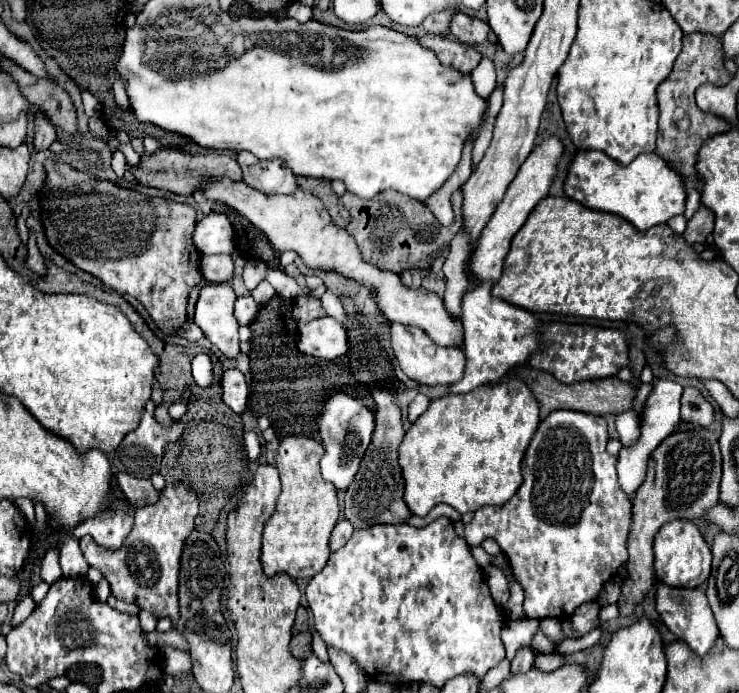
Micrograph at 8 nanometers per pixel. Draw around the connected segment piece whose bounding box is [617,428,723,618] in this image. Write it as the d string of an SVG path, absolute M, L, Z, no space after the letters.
M707 428L679 430L669 436L653 454L647 468L647 478L639 486L633 498L633 522L627 540L627 576L621 584L619 616L627 618L635 612L635 606L643 602L645 594L655 584L653 574L653 538L659 528L675 518L685 520L703 520L709 506L713 506L719 498L719 482L721 482L721 452L717 436Z

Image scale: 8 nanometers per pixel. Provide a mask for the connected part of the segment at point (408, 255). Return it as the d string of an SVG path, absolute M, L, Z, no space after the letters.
M393 190L381 192L371 200L361 200L359 196L345 192L341 200L345 208L351 212L351 224L347 226L347 230L357 240L363 258L371 264L377 264L383 270L393 270L395 274L401 274L411 268L431 266L435 256L443 254L451 238L461 228L461 192L455 192L451 196L455 218L449 226L439 224L423 202L417 202L409 196L401 196Z

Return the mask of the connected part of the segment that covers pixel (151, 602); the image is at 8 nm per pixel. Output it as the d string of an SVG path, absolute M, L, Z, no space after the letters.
M177 480L167 484L161 492L157 504L147 508L137 508L135 524L125 544L117 550L101 548L93 536L83 536L79 540L81 552L89 566L95 566L111 584L115 598L125 602L135 602L139 608L155 612L159 618L179 618L179 562L187 538L193 532L193 520L199 512L199 496L191 488Z

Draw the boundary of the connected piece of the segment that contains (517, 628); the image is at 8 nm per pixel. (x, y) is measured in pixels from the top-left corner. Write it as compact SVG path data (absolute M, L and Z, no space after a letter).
M507 620L501 628L501 640L503 646L507 650L507 658L513 660L515 652L525 646L531 644L535 630L539 630L539 622L537 620L521 620L521 622L511 622Z

